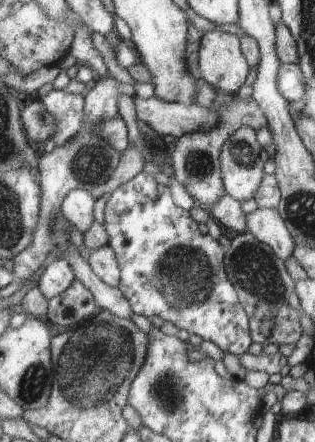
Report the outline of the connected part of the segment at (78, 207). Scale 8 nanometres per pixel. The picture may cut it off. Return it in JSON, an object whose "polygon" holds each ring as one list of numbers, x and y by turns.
{"polygon":[[71,190,61,202,61,216,79,232,85,234,93,227,93,207,96,199,93,194,85,190]]}

